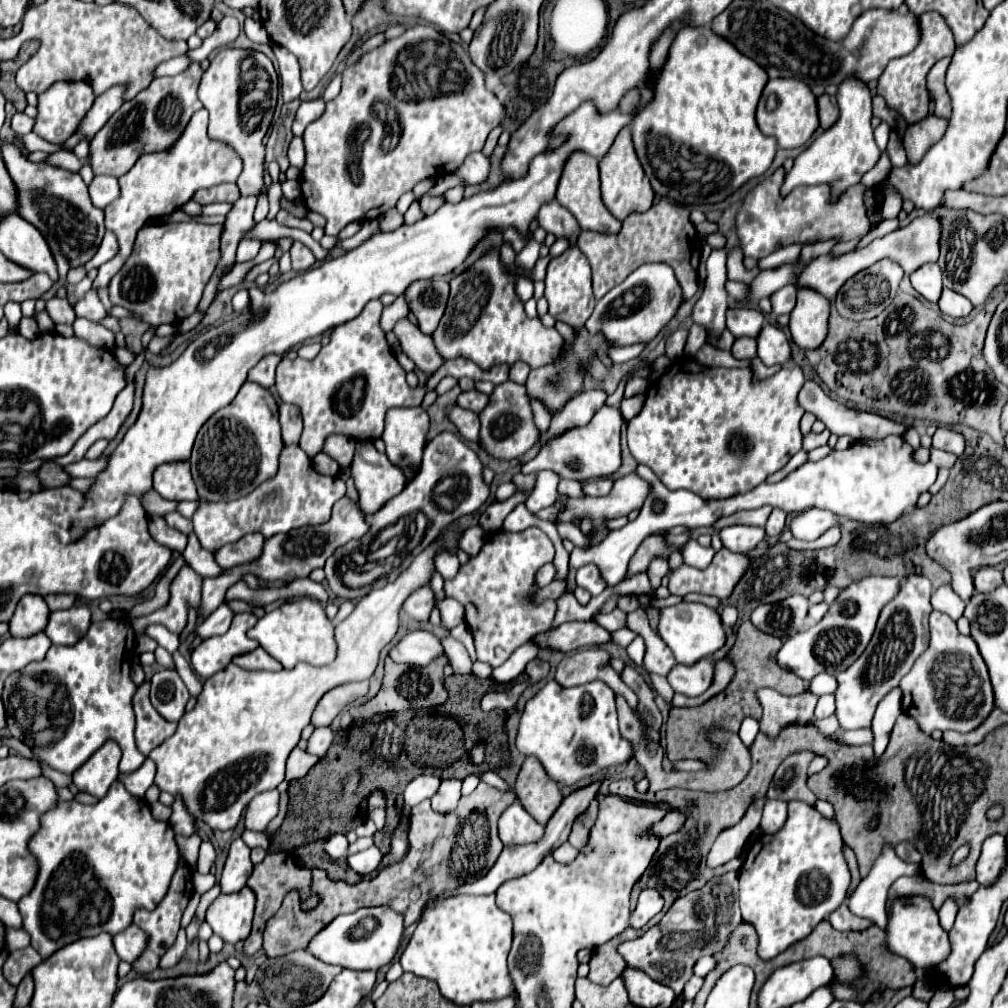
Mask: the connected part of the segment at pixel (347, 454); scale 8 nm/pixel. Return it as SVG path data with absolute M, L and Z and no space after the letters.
M327 436L321 452L333 458L341 468L347 468L355 452L355 440L351 440L349 436Z

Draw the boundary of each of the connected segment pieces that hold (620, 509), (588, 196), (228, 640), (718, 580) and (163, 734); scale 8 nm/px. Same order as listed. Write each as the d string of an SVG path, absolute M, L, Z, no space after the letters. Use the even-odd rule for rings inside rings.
M629 474L625 478L615 480L613 490L605 498L567 498L557 512L553 524L575 524L577 520L591 520L593 524L601 524L603 520L613 520L627 516L633 510L639 510L647 498L647 482L643 482L637 474Z
M583 152L571 154L571 158L567 160L567 164L563 168L563 176L559 180L557 202L563 208L567 208L577 218L577 222L579 222L579 226L583 230L615 234L621 228L621 220L611 216L607 206L603 204L603 198L601 198L601 176L599 176L599 168L597 166L599 166L599 162L595 158L591 158L589 154L583 154Z
M251 612L235 614L231 628L223 636L213 636L203 640L191 654L191 666L197 676L209 678L223 670L233 656L251 652L259 646L257 640L247 636L247 630L257 624L257 616Z
M723 548L703 570L683 564L677 572L673 572L669 578L669 592L673 596L697 593L725 599L733 592L747 566L749 560L745 554L735 554Z
M149 680L143 682L133 696L133 708L135 708L135 716L137 716L135 740L137 740L137 748L145 756L153 748L157 748L165 738L173 736L173 732L177 728L177 722L163 720L163 716L159 716L159 712L155 712L155 708L151 706L149 686L151 686Z

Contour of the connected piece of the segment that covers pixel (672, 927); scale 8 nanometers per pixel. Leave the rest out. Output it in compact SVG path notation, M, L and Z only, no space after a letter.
M727 872L721 878L709 880L703 888L675 900L675 904L667 910L657 926L649 928L637 940L623 942L619 946L619 952L625 958L627 966L641 968L653 980L667 984L679 994L683 992L687 978L693 976L695 962L701 956L715 956L717 950L723 952L727 940L731 938L731 932L739 924L739 874Z

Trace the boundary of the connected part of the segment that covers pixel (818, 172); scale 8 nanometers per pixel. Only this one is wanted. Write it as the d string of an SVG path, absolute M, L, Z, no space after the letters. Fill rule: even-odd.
M847 78L843 84L839 84L837 102L841 112L839 120L795 158L795 166L785 176L785 182L781 186L781 196L791 194L795 186L799 188L805 184L827 184L831 188L831 200L835 202L839 196L843 196L843 192L849 190L849 186L859 184L863 174L879 162L881 150L873 138L871 94L867 86L855 78Z

